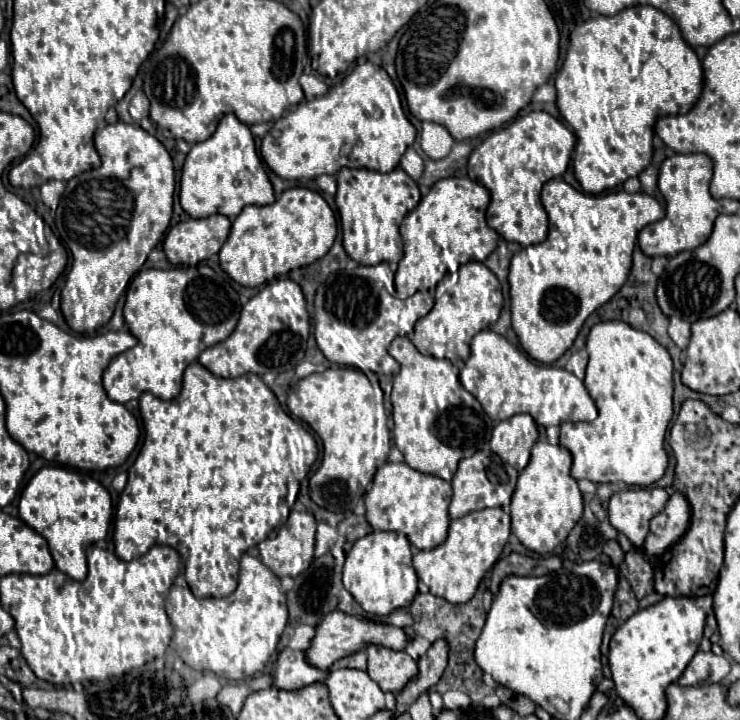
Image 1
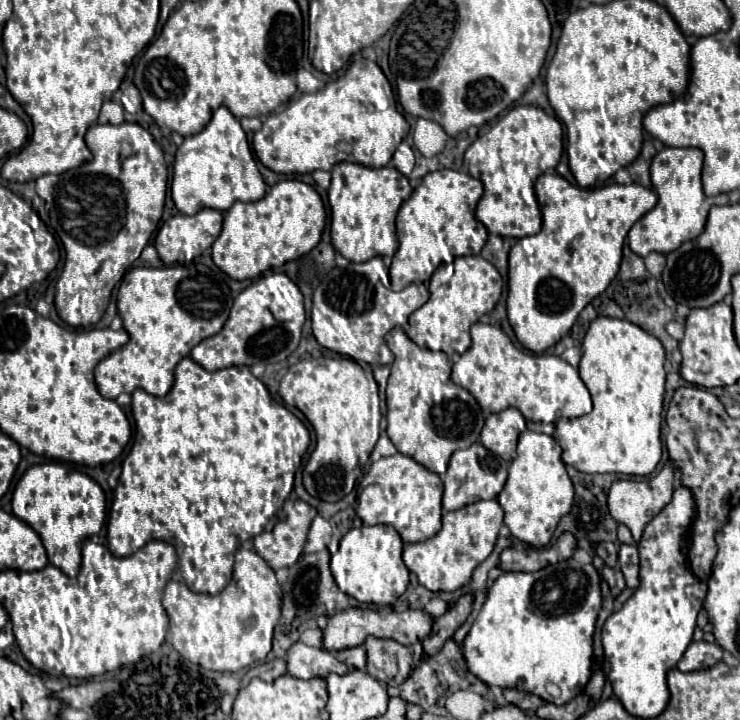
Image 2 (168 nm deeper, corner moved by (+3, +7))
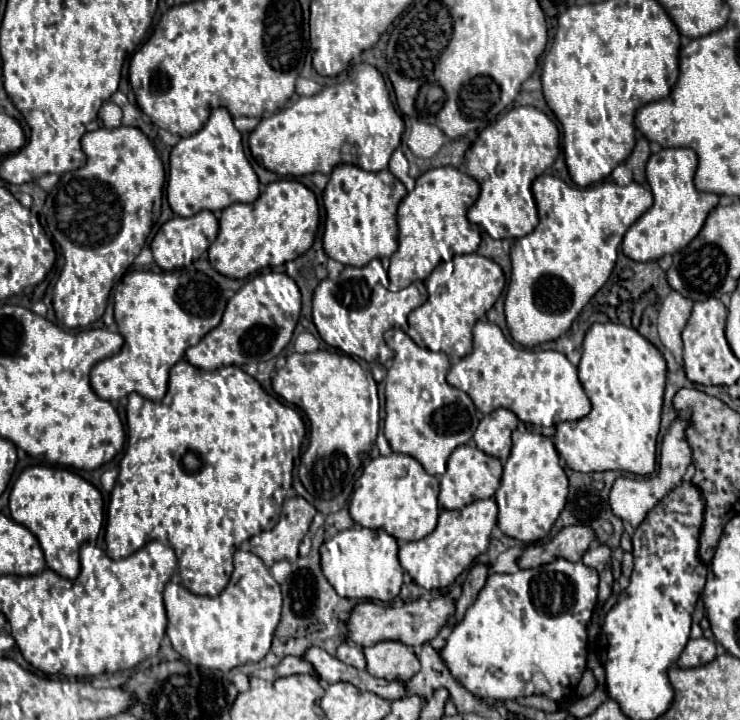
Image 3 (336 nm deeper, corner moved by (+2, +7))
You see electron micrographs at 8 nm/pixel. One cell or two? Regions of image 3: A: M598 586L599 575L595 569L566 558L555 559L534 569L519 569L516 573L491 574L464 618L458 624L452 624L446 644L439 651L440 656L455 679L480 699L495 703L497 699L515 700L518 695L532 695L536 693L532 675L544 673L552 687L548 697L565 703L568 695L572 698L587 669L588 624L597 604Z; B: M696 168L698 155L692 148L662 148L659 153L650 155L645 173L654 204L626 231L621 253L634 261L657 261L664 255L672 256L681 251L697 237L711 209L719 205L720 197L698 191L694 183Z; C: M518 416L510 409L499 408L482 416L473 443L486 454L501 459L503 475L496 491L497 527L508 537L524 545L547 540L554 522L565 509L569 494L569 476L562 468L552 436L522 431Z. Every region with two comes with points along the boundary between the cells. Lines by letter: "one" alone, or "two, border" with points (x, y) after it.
A: one
B: one
C: two, border (520, 428), (517, 428), (510, 436), (511, 448), (504, 463)

